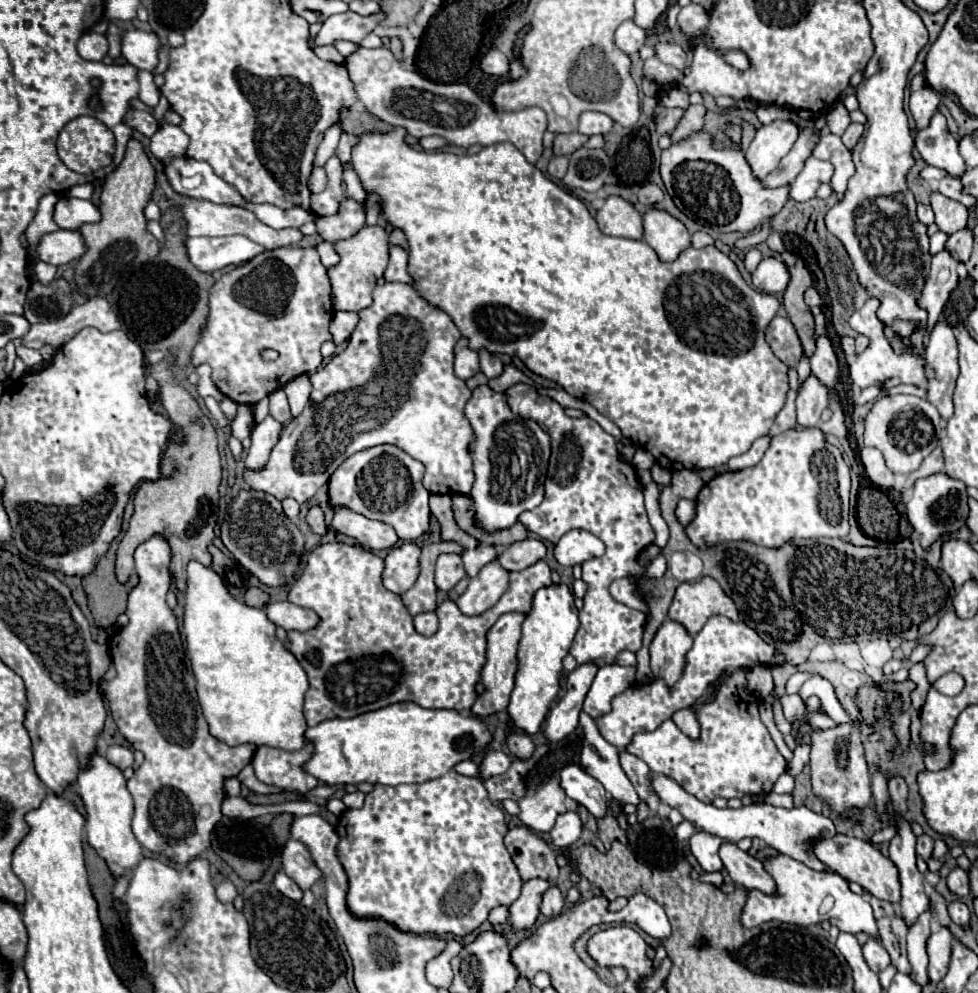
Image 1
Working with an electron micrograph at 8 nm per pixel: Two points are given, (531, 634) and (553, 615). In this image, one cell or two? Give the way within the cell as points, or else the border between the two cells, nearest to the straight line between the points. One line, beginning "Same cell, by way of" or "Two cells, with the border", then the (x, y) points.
Same cell, by way of (536, 636)

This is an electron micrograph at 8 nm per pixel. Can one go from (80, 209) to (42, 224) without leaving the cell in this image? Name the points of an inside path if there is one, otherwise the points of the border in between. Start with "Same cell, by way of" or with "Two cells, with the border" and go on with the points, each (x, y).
Two cells, with the border (60, 194), (59, 200), (56, 202), (53, 213), (54, 222), (56, 222), (56, 224), (60, 226), (60, 229)

